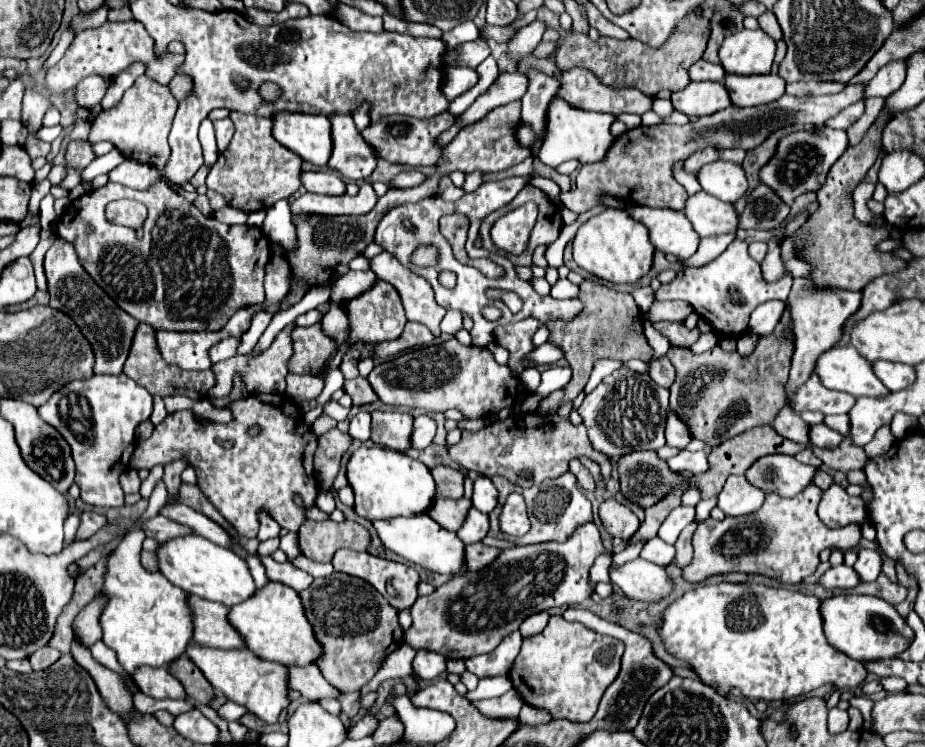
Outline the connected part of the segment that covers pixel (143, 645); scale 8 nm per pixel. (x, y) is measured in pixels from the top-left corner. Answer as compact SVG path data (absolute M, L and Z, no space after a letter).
M159 482L149 498L149 508L145 510L145 514L138 519L135 528L123 538L123 542L115 548L113 556L109 558L107 564L107 574L105 574L105 584L103 584L103 594L109 596L109 602L101 614L101 626L103 626L103 642L117 652L117 658L121 662L121 666L131 674L137 668L143 666L151 666L151 668L167 668L173 660L177 660L187 646L193 640L193 614L189 608L189 594L181 588L177 588L175 584L171 584L165 576L161 576L161 572L147 572L141 566L140 552L142 543L146 538L141 523L151 520L153 516L157 516L159 508L167 502L167 490L165 484Z

